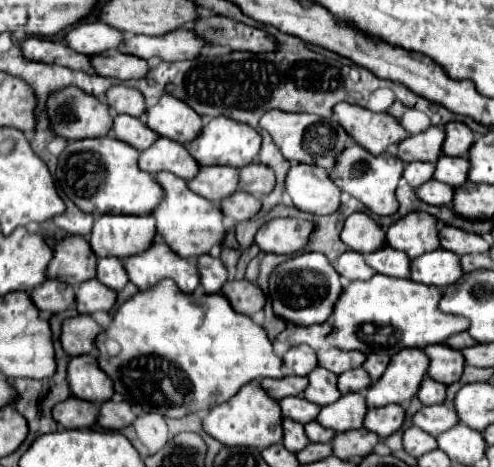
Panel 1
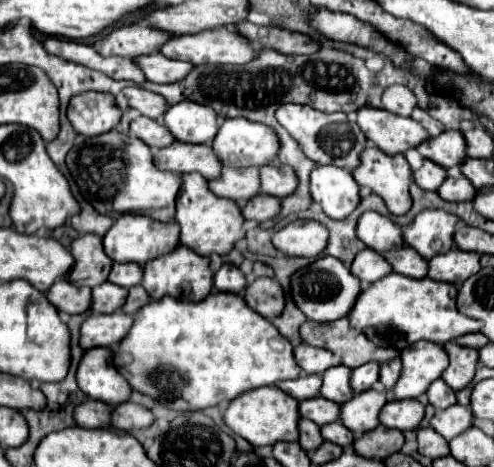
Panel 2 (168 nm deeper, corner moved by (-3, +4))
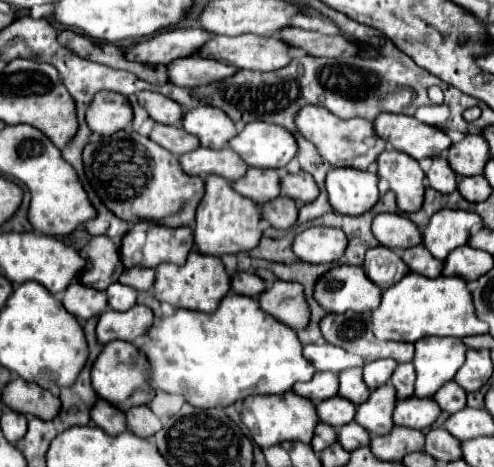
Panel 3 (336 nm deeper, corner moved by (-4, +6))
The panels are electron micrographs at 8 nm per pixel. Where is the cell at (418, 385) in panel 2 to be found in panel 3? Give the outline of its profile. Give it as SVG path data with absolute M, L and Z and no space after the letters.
M423 337L415 343L415 397L433 397L433 393L455 377L465 361L467 347L461 339Z

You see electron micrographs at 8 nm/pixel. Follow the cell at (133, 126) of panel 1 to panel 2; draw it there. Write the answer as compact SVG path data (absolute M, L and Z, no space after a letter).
M148 117L134 119L130 125L130 135L142 139L148 147L154 147L154 149L168 147L170 143L176 141L174 135L170 135L170 131L164 125L160 125L154 119L148 119Z

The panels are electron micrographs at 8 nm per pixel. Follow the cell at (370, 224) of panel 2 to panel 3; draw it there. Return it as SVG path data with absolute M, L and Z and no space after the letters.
M381 213L373 219L371 231L379 245L389 249L409 249L421 243L421 233L413 221L399 213Z

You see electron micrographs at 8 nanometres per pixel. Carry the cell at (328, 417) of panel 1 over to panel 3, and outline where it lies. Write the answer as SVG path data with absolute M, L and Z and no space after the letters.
M391 383L377 387L371 391L369 399L361 405L357 405L355 421L365 427L371 435L383 435L393 427L391 413L395 407L395 389L391 389Z

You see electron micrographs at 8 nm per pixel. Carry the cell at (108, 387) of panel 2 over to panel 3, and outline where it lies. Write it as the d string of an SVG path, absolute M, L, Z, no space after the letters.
M113 341L103 347L91 367L91 385L101 399L123 411L135 405L145 405L155 397L155 391L147 385L147 361L137 347L127 341Z

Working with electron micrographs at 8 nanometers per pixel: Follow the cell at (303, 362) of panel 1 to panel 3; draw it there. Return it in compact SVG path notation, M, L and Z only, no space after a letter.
M313 343L303 347L303 357L311 361L317 371L333 371L341 373L349 367L363 367L363 359L359 355L347 353L341 347L333 347L329 343Z

